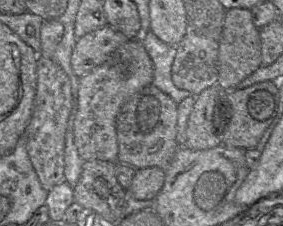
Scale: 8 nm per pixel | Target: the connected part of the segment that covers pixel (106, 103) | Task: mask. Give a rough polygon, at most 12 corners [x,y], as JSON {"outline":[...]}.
{"outline":[[141,40],[79,79],[74,144],[117,163],[116,119],[153,82]]}

